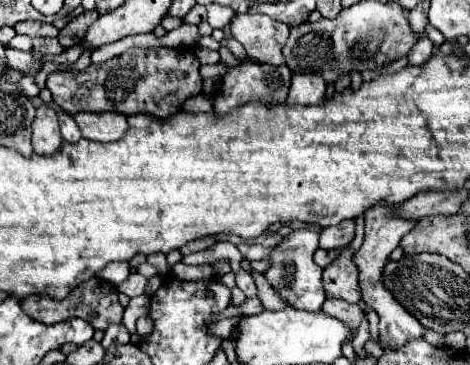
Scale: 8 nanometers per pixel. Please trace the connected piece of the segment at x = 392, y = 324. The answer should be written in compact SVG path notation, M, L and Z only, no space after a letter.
M374 205L374 209L366 209L364 217L366 217L366 237L364 237L360 251L354 257L358 271L360 271L362 301L368 307L372 307L380 317L380 345L386 349L388 347L398 349L398 347L406 345L406 341L422 339L426 329L392 297L392 293L386 291L386 287L382 285L382 267L384 267L386 259L390 257L390 253L400 245L402 237L408 233L408 229L414 229L414 225L418 221L402 221L402 217L394 217L392 205Z

